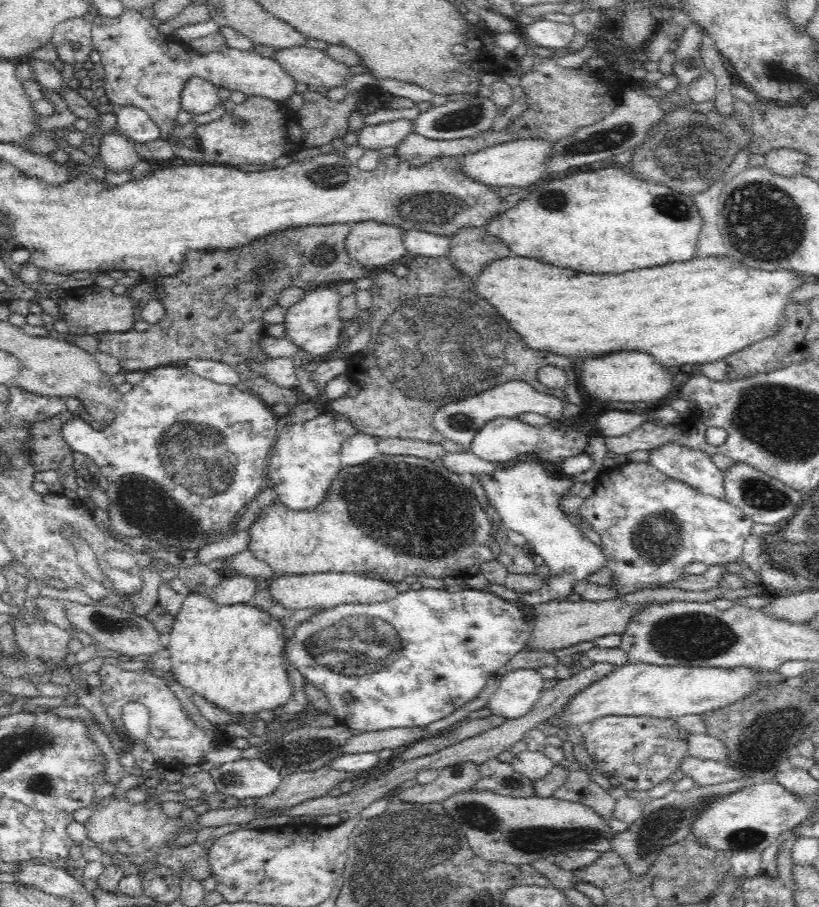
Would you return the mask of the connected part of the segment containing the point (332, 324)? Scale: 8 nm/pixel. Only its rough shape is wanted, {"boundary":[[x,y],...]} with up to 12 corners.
{"boundary":[[308,290],[286,309],[286,335],[307,359],[337,353],[340,292]]}

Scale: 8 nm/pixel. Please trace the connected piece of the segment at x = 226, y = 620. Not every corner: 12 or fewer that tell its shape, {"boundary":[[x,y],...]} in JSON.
{"boundary":[[190,592],[166,654],[241,718],[292,696],[282,619]]}

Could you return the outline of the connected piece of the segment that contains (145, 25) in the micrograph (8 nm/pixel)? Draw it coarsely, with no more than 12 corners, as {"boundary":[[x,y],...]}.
{"boundary":[[139,10],[98,15],[93,45],[113,106],[147,112],[164,139],[199,76],[285,102],[274,57],[198,53]]}

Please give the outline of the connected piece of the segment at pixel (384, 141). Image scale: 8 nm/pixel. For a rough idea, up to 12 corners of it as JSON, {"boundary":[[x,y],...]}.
{"boundary":[[412,119],[368,125],[357,134],[367,148],[401,143],[413,132]]}

